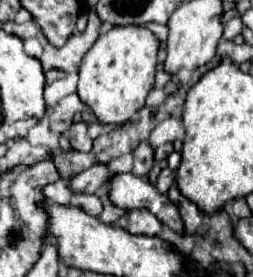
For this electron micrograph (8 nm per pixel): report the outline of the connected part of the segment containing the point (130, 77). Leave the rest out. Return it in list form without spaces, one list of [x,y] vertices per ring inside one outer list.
[[[116,26],[104,36],[100,36],[94,46],[86,52],[80,64],[80,80],[78,80],[78,96],[80,100],[96,114],[100,124],[124,124],[128,122],[146,100],[146,94],[154,86],[154,74],[156,74],[156,54],[158,54],[160,42],[156,36],[142,28],[142,26]]]

